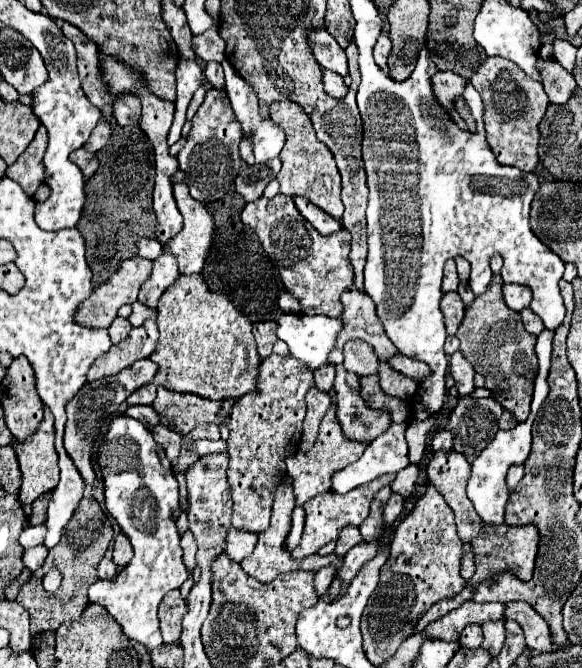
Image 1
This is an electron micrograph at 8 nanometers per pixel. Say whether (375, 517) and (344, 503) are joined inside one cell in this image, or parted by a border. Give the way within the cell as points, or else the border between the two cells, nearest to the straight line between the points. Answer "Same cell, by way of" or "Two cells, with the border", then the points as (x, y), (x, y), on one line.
Two cells, with the border (359, 527), (362, 525), (362, 522), (366, 520), (366, 518), (369, 516), (370, 506), (372, 505), (372, 500), (374, 499), (376, 492), (385, 487)

